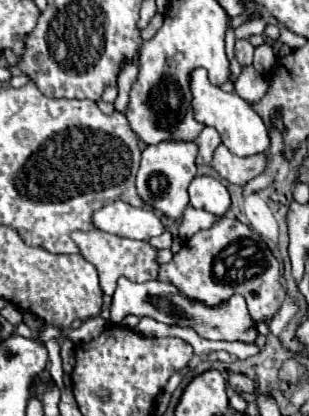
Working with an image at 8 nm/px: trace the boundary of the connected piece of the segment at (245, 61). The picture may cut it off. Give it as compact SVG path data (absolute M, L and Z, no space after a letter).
M246 39L236 41L236 59L240 61L242 67L252 63L252 53L254 53L254 47L250 45L250 41L246 41Z

